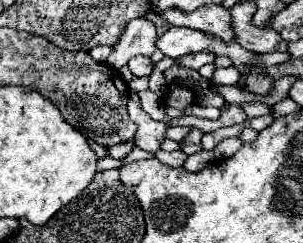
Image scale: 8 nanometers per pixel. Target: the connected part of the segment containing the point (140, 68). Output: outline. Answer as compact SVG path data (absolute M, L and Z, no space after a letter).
M138 56L138 58L132 58L132 60L128 62L128 68L130 68L130 72L132 72L134 76L150 78L150 74L152 74L152 70L154 70L154 64L152 64L152 60L146 58L146 56Z

